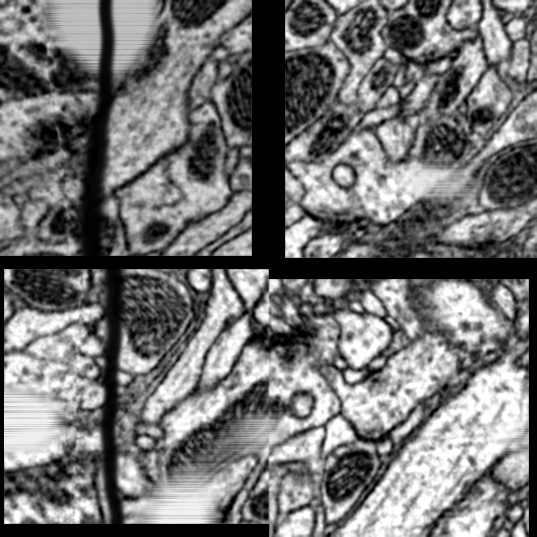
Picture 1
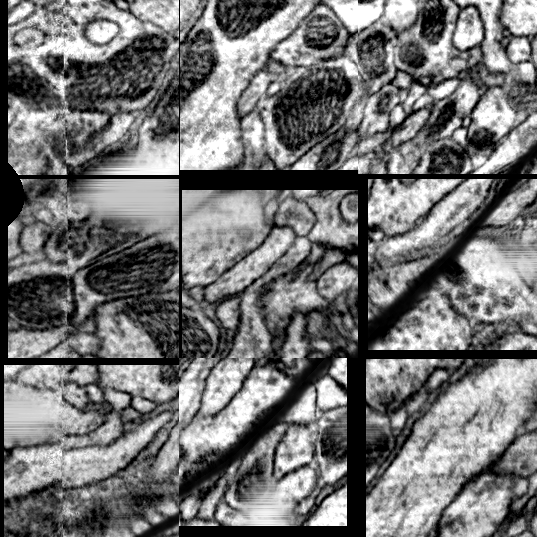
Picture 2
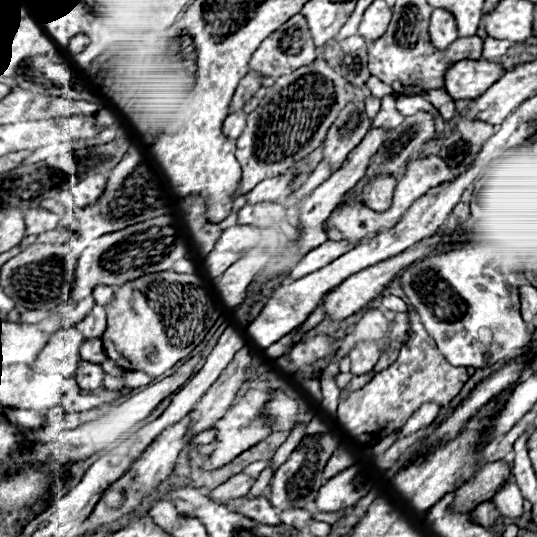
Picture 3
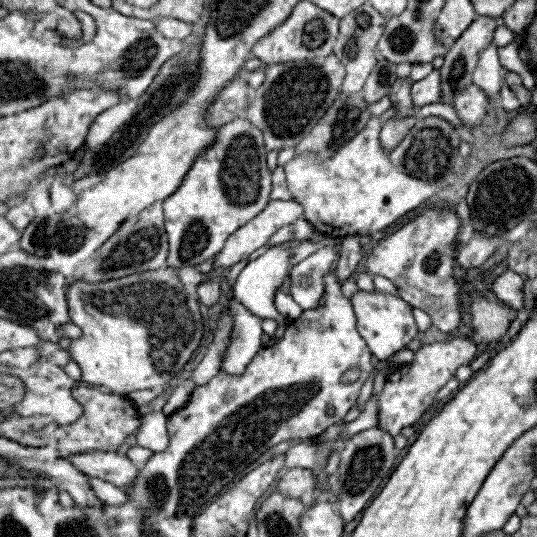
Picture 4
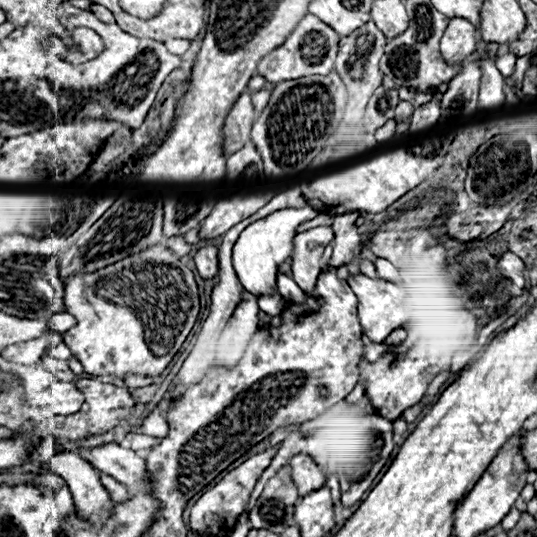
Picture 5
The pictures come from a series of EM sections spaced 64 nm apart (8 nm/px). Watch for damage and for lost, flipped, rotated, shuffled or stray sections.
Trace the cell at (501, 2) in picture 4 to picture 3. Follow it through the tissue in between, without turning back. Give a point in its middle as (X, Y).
(512, 19)

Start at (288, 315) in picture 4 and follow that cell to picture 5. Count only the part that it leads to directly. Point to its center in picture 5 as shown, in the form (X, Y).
(287, 288)

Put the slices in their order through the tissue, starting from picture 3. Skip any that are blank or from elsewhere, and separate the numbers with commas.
3, 2, 1, 5, 4

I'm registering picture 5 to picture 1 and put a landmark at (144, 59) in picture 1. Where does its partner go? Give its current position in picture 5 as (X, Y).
(184, 91)

